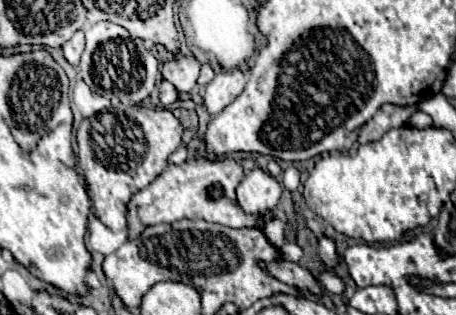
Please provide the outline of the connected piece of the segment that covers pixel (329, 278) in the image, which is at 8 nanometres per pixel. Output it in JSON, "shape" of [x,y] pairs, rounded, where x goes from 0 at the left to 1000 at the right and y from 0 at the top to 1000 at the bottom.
{"shape":[[[706,857],[702,867],[704,895],[713,914],[737,937],[746,937],[757,921],[757,905],[750,883],[726,857]]]}

